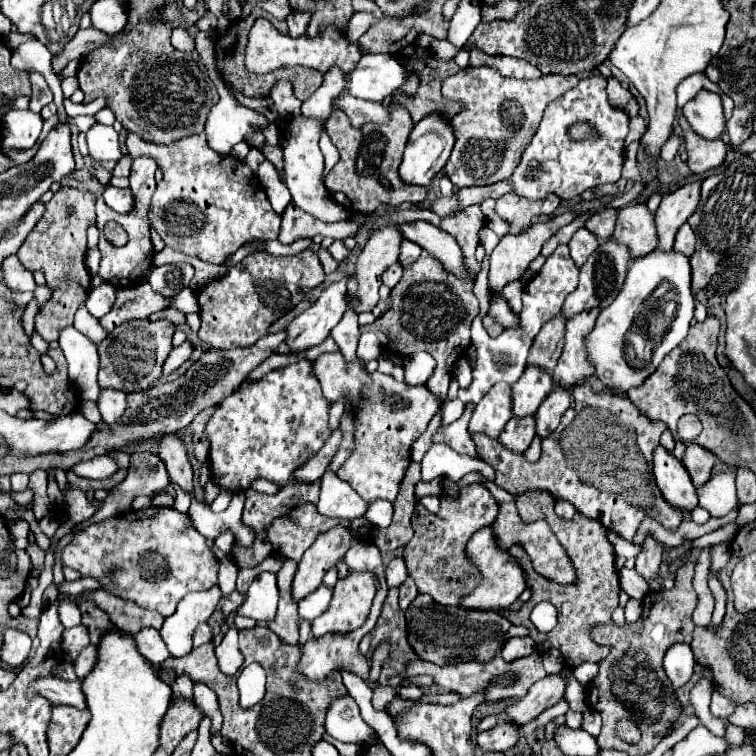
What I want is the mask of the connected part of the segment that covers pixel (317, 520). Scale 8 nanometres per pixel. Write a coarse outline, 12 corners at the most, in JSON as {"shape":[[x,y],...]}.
{"shape":[[303,503],[275,519],[267,537],[277,555],[299,563],[317,535],[351,521]]}

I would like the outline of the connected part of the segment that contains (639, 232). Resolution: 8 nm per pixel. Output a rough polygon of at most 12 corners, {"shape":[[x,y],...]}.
{"shape":[[645,203],[617,213],[611,239],[633,253],[631,261],[657,247],[653,215]]}

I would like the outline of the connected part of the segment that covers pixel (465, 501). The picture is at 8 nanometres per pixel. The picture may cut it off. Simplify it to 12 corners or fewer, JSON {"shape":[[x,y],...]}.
{"shape":[[483,485],[415,505],[403,549],[419,593],[457,605],[481,582],[465,555],[492,525],[497,501]]}

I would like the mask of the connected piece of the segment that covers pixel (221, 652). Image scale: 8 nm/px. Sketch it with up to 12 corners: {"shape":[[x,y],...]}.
{"shape":[[236,615],[229,630],[215,648],[219,668],[235,675],[244,662],[239,649]]}

